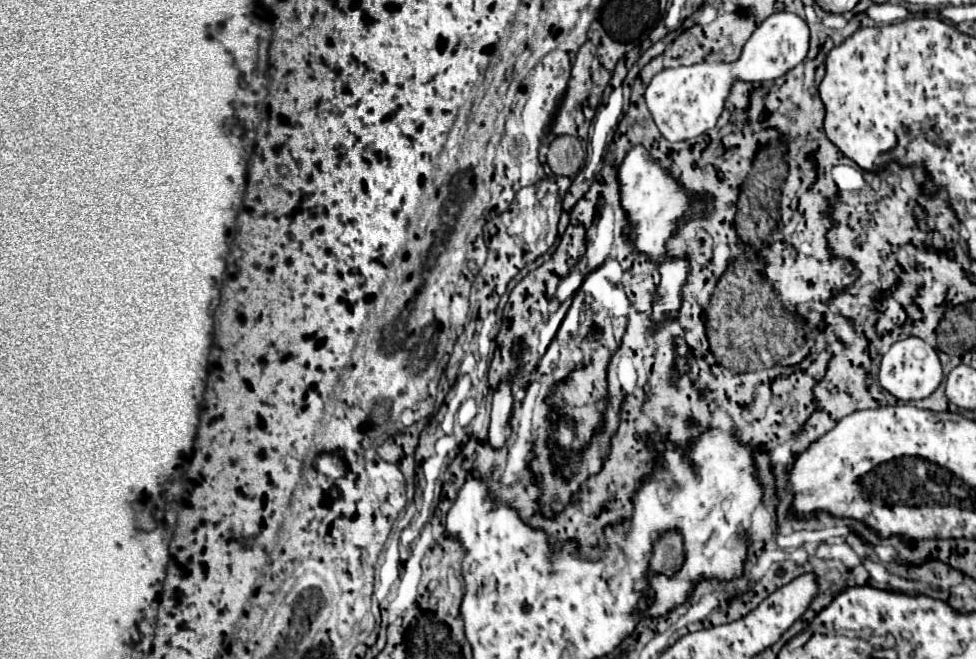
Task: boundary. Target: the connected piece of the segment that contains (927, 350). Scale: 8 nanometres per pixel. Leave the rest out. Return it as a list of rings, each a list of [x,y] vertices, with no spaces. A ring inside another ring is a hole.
[[[909,337],[909,339],[897,341],[883,355],[879,383],[881,383],[883,389],[887,389],[897,399],[903,399],[903,401],[925,399],[939,387],[941,379],[943,379],[941,361],[937,357],[935,349],[929,343],[925,343],[923,339],[919,339],[919,337]]]

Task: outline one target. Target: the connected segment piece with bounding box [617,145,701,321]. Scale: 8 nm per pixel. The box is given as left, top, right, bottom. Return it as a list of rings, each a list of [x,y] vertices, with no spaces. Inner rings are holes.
[[[635,145],[629,149],[623,163],[619,165],[617,179],[619,179],[619,199],[629,227],[629,241],[635,245],[639,253],[647,255],[651,263],[657,265],[661,277],[659,293],[665,293],[665,321],[677,321],[683,303],[683,285],[687,283],[689,277],[689,261],[669,257],[667,243],[677,233],[677,227],[681,223],[693,219],[695,211],[701,207],[699,199],[695,199],[691,191],[687,191],[685,185],[679,183],[669,171],[665,171],[643,145]]]

